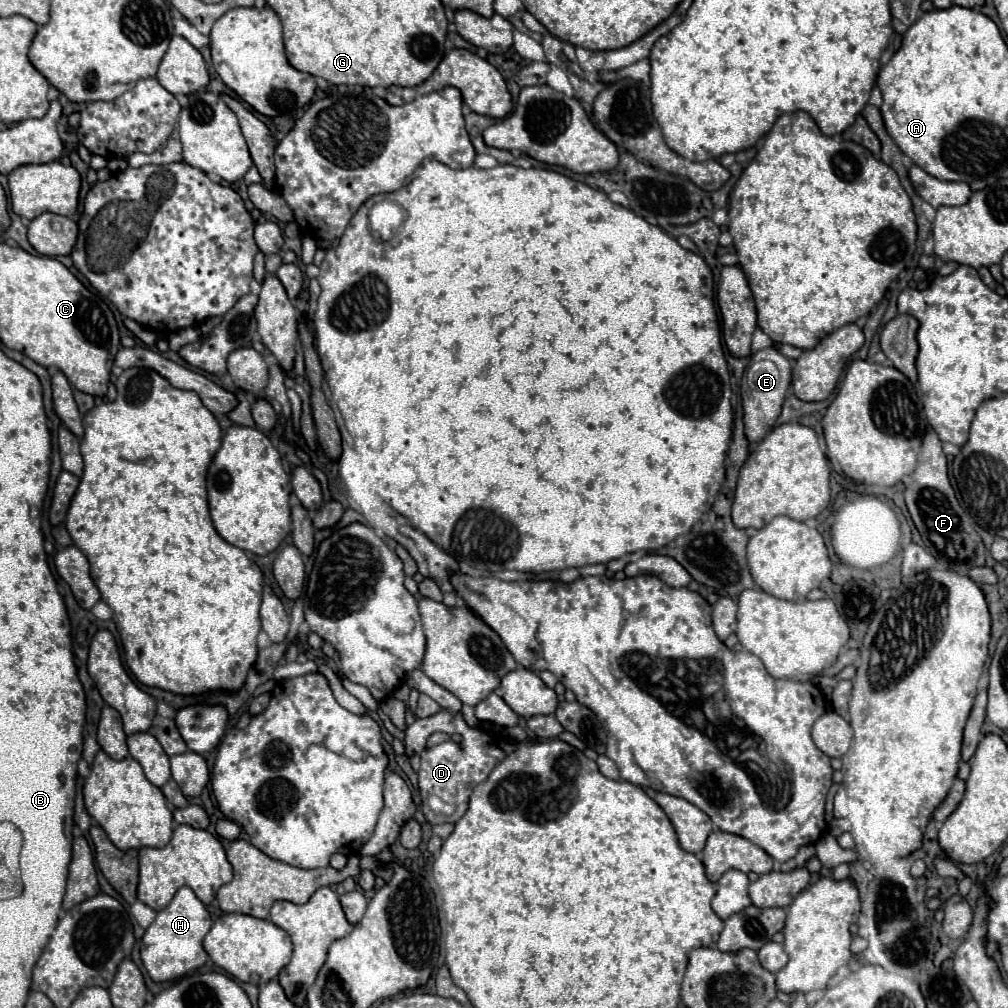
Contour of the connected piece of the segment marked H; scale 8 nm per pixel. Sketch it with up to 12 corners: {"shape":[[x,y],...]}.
{"shape":[[189,887],[141,939],[141,959],[155,983],[199,969],[211,929]]}

